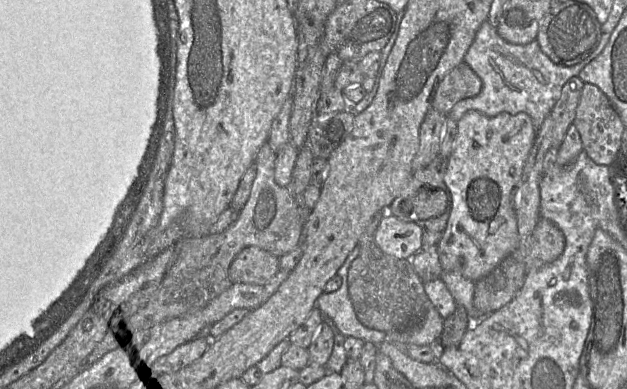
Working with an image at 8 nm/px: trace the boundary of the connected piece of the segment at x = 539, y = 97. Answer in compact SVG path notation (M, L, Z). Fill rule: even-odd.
M486 20L478 29L464 62L481 78L482 90L474 97L458 101L447 116L458 122L470 110L490 117L502 112L512 115L524 112L531 117L534 128L538 130L551 113L565 83L591 61L585 58L572 66L558 65L542 51L537 39L523 45L510 43L498 34L497 27Z

